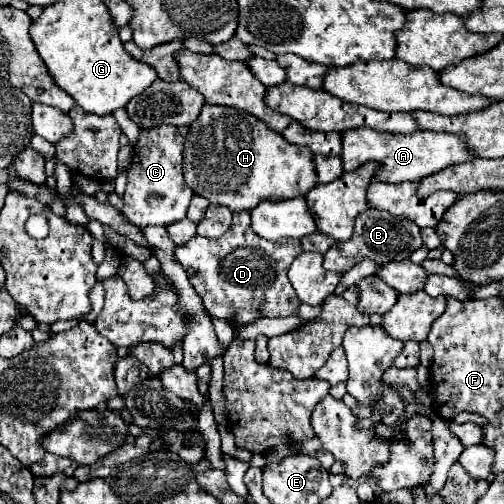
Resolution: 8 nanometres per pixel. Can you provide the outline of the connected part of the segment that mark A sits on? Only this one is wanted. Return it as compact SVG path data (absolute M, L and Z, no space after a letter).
M344 130L342 136L342 164L344 164L344 170L350 172L350 170L356 170L360 164L368 162L368 160L374 160L380 164L380 170L376 170L374 178L376 180L382 180L382 182L418 182L420 178L428 176L428 174L434 174L446 166L452 166L452 164L460 164L460 162L466 162L466 160L472 160L468 158L468 150L464 150L464 146L460 146L460 140L456 136L450 136L450 134L442 134L442 132L412 132L412 134L382 134L382 132L376 132L376 130Z

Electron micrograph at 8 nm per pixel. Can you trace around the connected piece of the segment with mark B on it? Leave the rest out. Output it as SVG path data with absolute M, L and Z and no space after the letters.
M364 210L362 214L356 216L356 228L354 236L346 242L338 242L330 246L330 250L324 254L324 268L332 272L348 272L354 264L360 260L374 260L376 264L388 264L388 262L398 262L404 258L410 258L414 250L422 246L420 238L420 228L414 222L404 222L402 218L392 218L392 214L384 214L380 210Z

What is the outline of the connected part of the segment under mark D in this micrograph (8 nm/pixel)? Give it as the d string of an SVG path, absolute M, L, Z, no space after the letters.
M235 212L230 228L226 230L226 234L222 238L212 240L212 238L204 238L204 236L194 236L190 242L174 248L174 258L186 270L188 280L194 286L194 290L198 292L198 296L202 298L208 314L214 318L220 318L224 322L234 320L234 324L230 324L230 326L234 330L238 330L240 326L246 326L260 318L286 318L286 316L294 316L298 312L300 300L296 298L296 292L292 290L292 284L288 280L288 268L300 252L302 252L300 240L292 242L292 240L284 238L280 242L268 242L252 232L248 212Z

